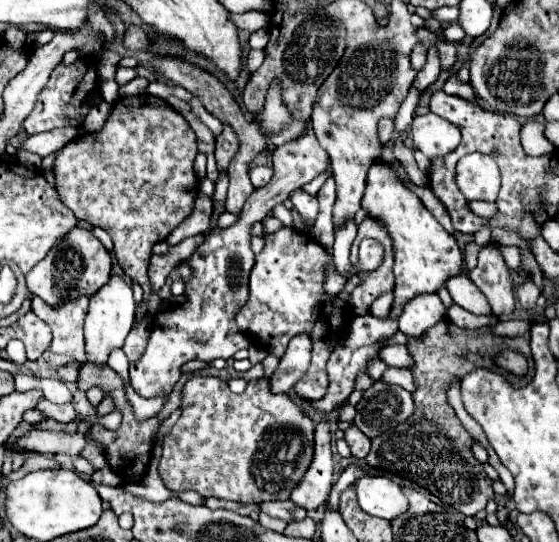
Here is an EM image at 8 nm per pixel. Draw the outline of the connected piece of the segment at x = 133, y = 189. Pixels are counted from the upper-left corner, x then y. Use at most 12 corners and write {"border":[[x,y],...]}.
{"border":[[125,96],[64,146],[56,192],[104,228],[148,312],[152,246],[192,212],[196,134]]}

